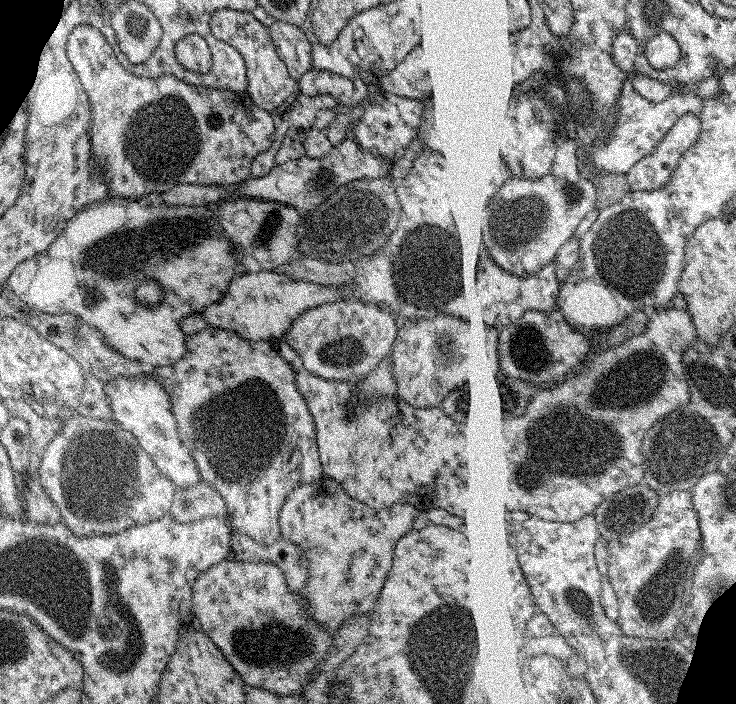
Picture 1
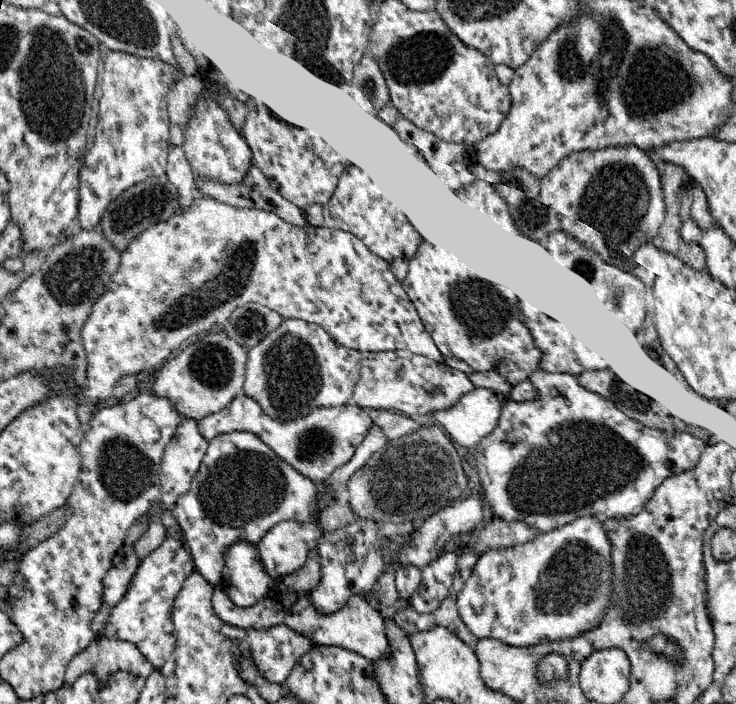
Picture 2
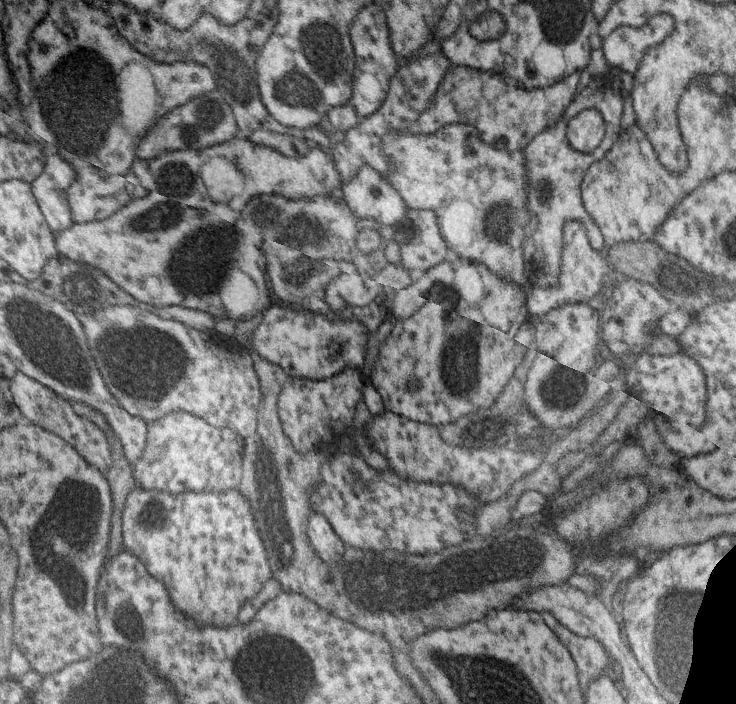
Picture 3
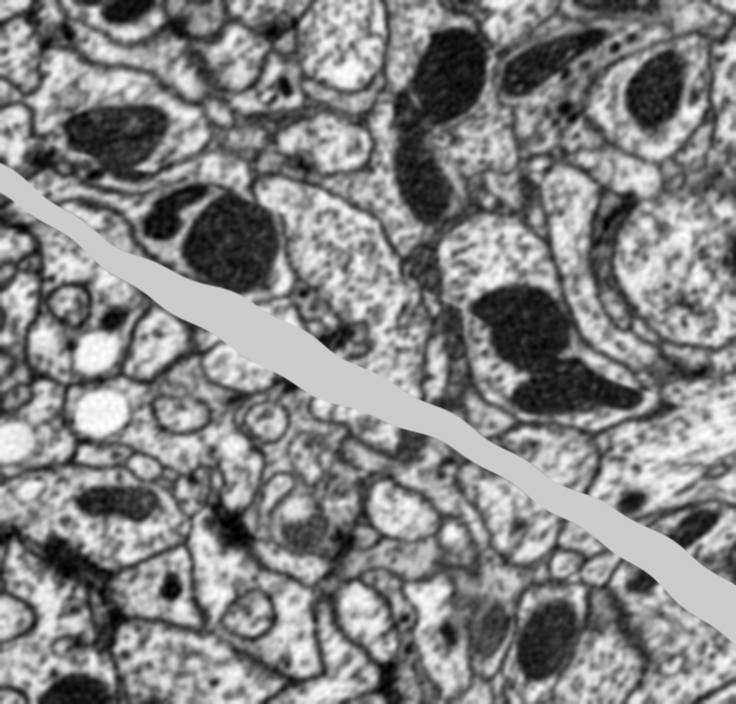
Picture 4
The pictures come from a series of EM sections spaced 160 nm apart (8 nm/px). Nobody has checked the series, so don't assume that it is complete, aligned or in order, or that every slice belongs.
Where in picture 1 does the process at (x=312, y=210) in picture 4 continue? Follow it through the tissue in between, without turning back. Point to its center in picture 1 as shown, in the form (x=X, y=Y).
(x=430, y=361)

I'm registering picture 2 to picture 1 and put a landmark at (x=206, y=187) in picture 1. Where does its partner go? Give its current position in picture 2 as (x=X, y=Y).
(x=524, y=534)

